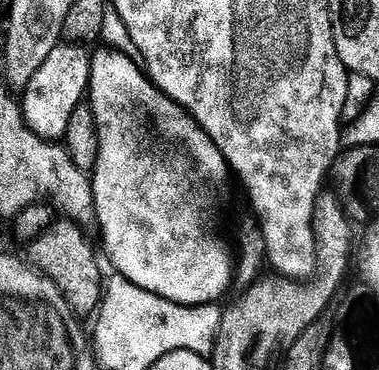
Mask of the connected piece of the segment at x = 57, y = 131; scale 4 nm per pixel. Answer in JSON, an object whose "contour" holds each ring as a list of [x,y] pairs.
{"contour":[[[62,43],[50,53],[50,57],[31,79],[20,105],[26,127],[38,138],[56,143],[67,136],[72,117],[81,108],[89,92],[90,61],[91,54],[85,46]]]}

